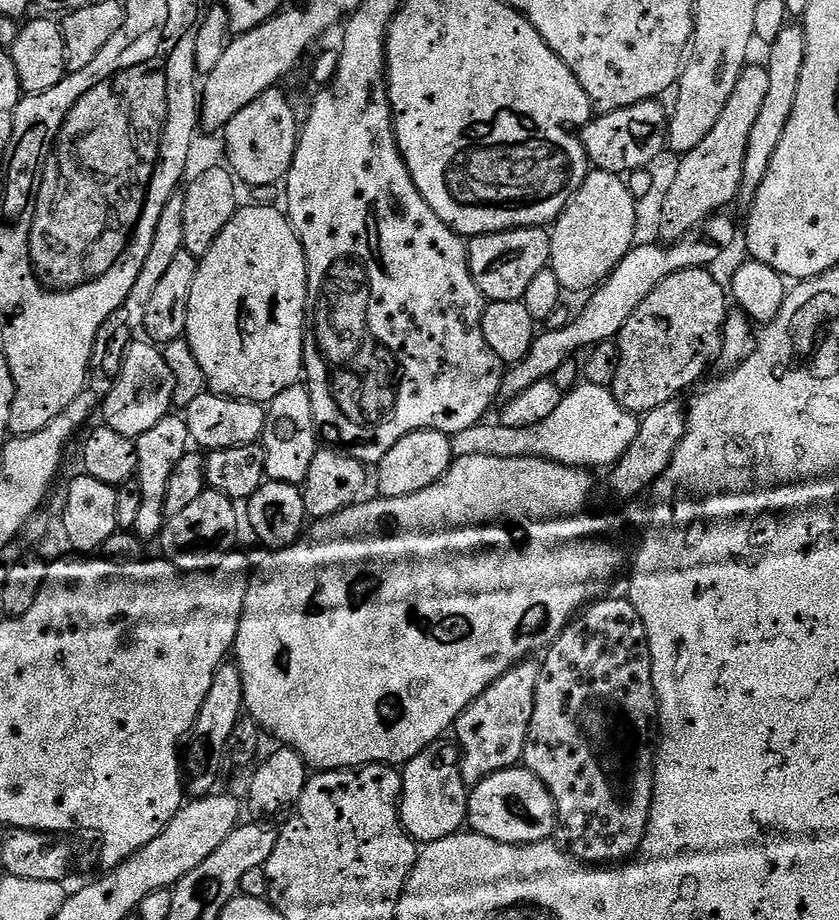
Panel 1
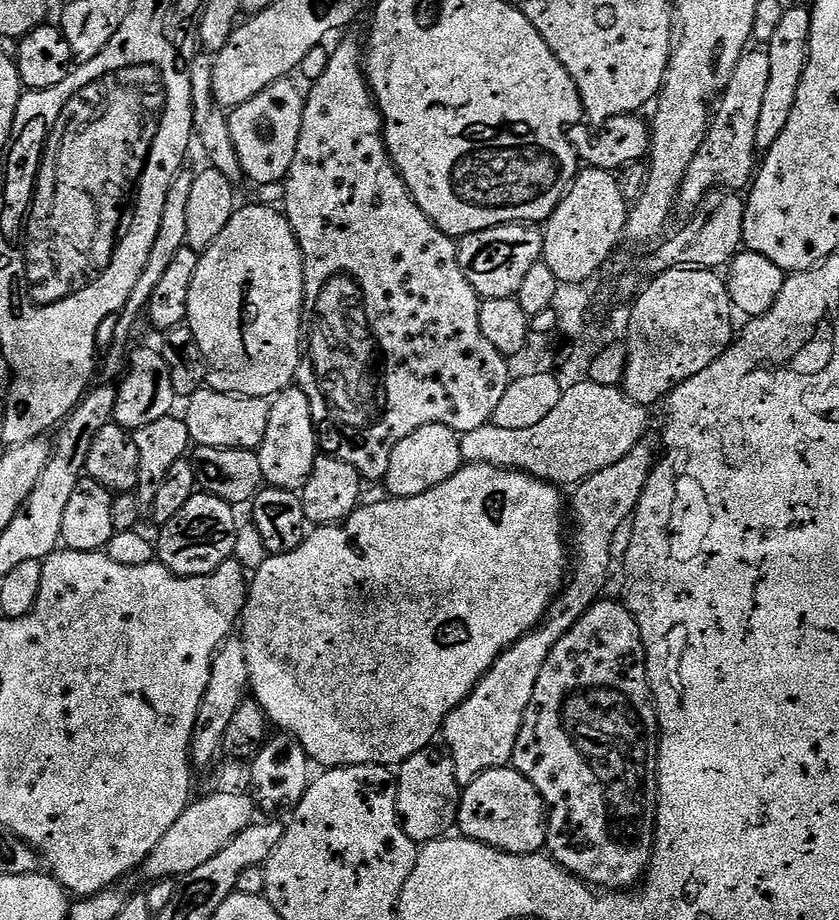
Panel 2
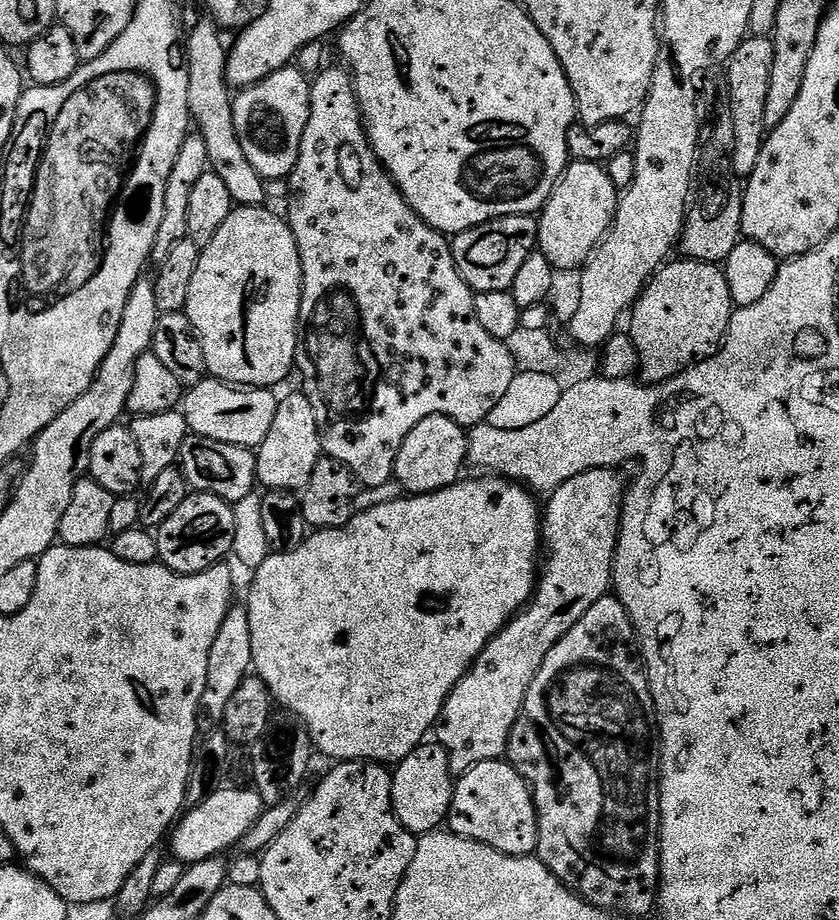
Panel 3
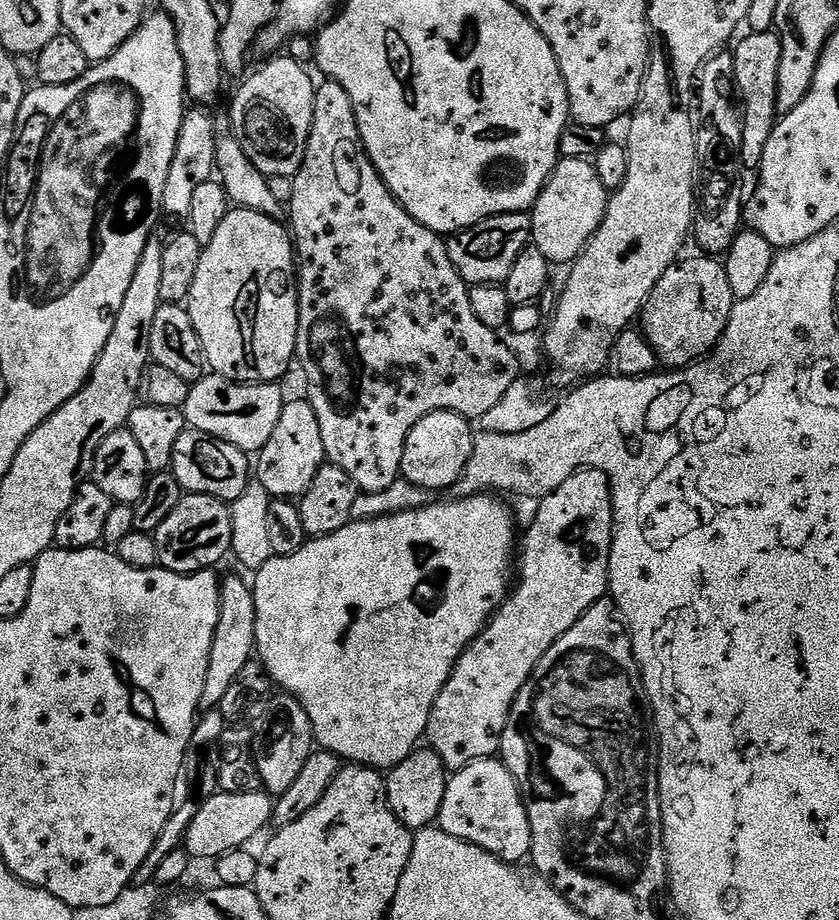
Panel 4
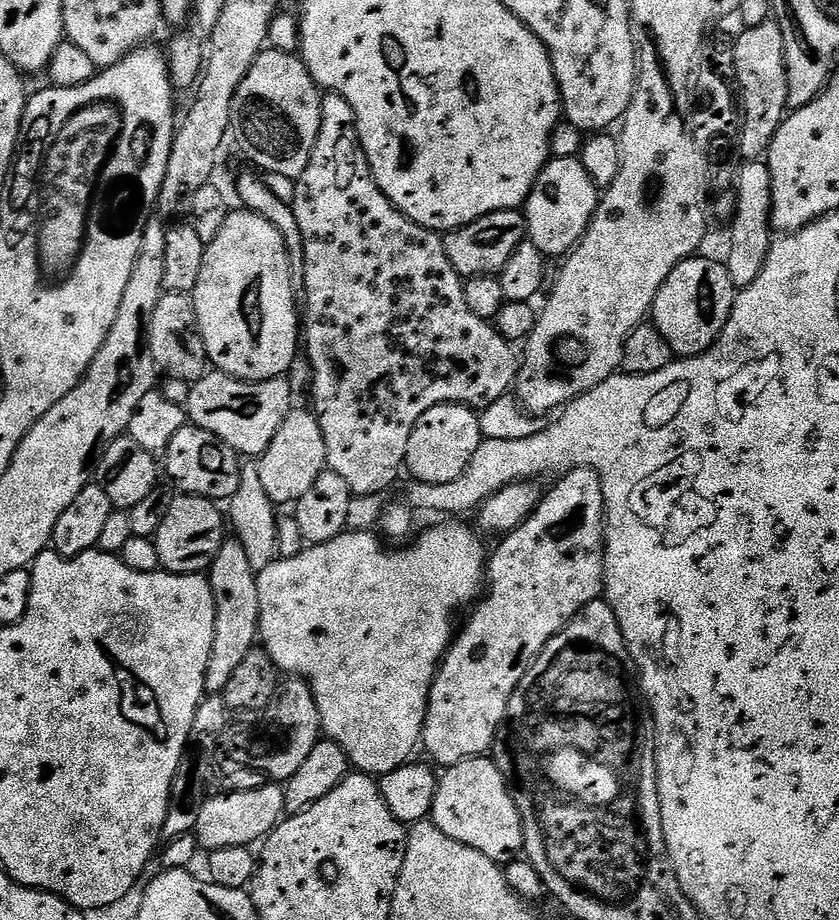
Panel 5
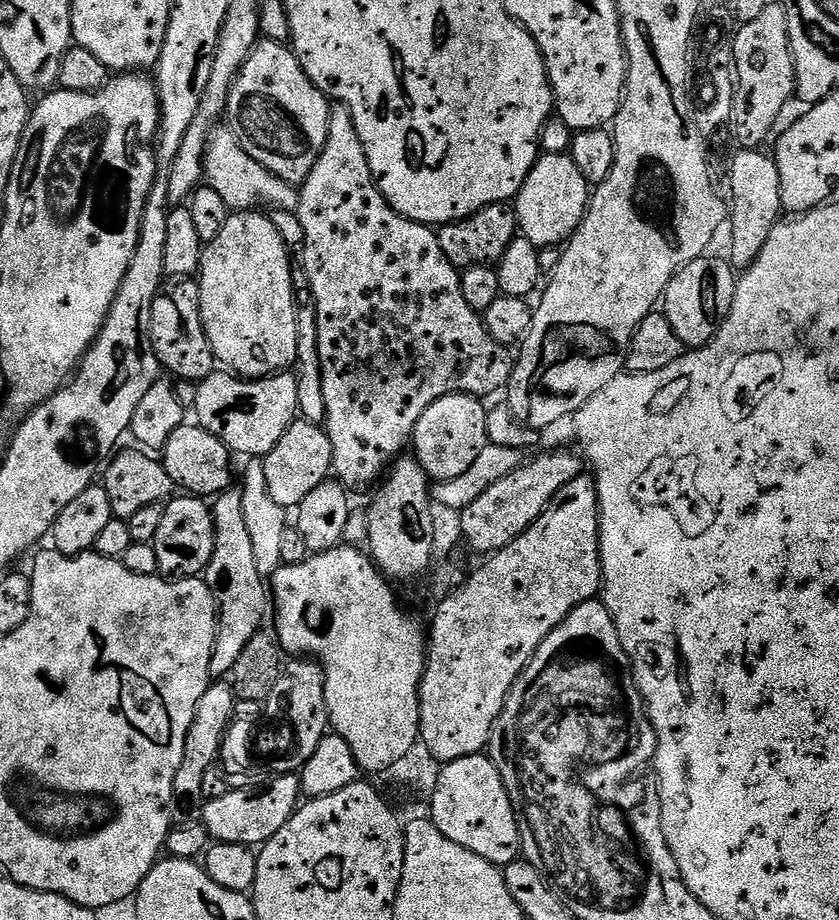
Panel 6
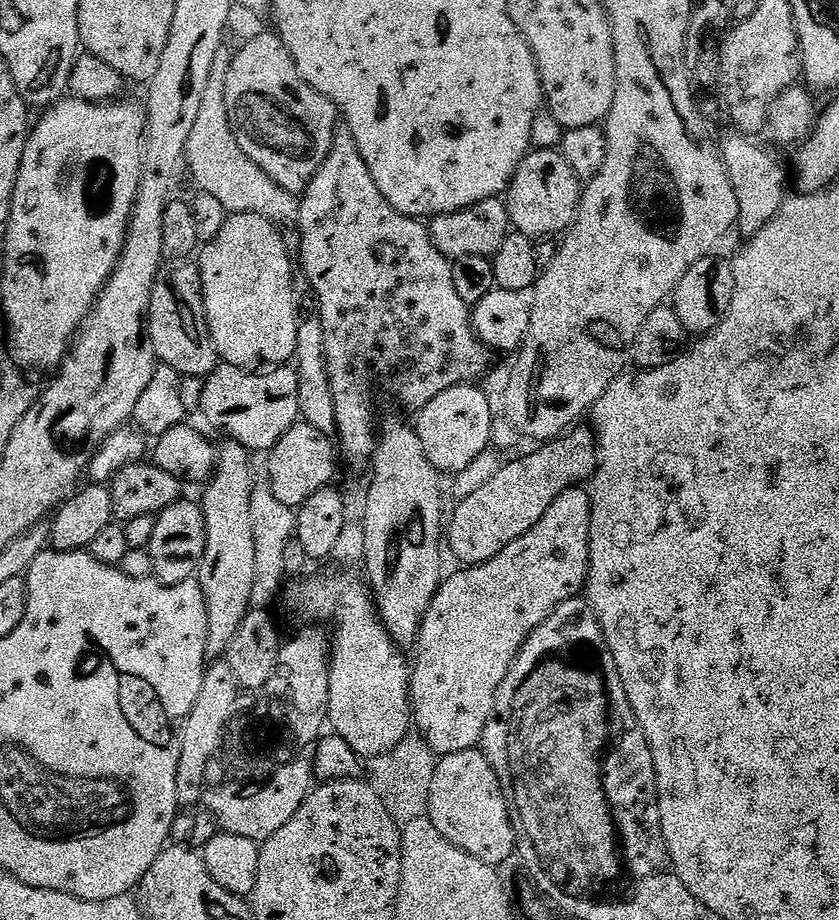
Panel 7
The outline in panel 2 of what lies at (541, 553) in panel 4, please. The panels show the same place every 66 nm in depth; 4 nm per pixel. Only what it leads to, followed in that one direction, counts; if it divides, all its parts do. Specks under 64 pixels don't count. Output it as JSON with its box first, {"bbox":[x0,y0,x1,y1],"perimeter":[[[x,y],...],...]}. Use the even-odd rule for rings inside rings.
{"bbox":[442,442,657,786],"perimeter":[[[641,442],[634,445],[625,456],[618,458],[618,462],[598,470],[592,476],[585,476],[575,485],[576,493],[570,496],[570,524],[571,527],[572,524],[576,527],[576,537],[573,540],[571,537],[570,540],[570,548],[574,553],[574,567],[571,569],[570,579],[553,600],[541,624],[505,649],[492,663],[487,674],[477,682],[468,697],[444,720],[442,740],[452,751],[457,782],[461,786],[474,782],[474,778],[478,778],[486,770],[511,765],[524,715],[530,706],[530,698],[534,698],[534,686],[538,686],[538,674],[542,674],[542,666],[546,666],[546,658],[550,658],[550,650],[554,650],[557,642],[578,623],[582,614],[586,614],[586,610],[590,610],[590,606],[601,599],[603,592],[600,591],[607,586],[608,571],[612,568],[612,539],[623,524],[625,527],[631,521],[638,502],[646,490],[646,482],[653,468],[656,467],[657,459],[657,449],[655,452],[648,442]]]}

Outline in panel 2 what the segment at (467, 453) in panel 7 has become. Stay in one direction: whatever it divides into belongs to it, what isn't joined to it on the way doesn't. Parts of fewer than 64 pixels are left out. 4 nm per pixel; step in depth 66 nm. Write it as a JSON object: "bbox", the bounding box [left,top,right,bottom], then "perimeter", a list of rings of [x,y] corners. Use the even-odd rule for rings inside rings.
{"bbox":[382,424,465,498],"perimeter":[[[445,424],[422,426],[422,430],[414,430],[414,434],[402,438],[390,454],[390,470],[386,470],[382,481],[389,497],[414,498],[446,482],[465,463],[460,438],[461,433]]]}

